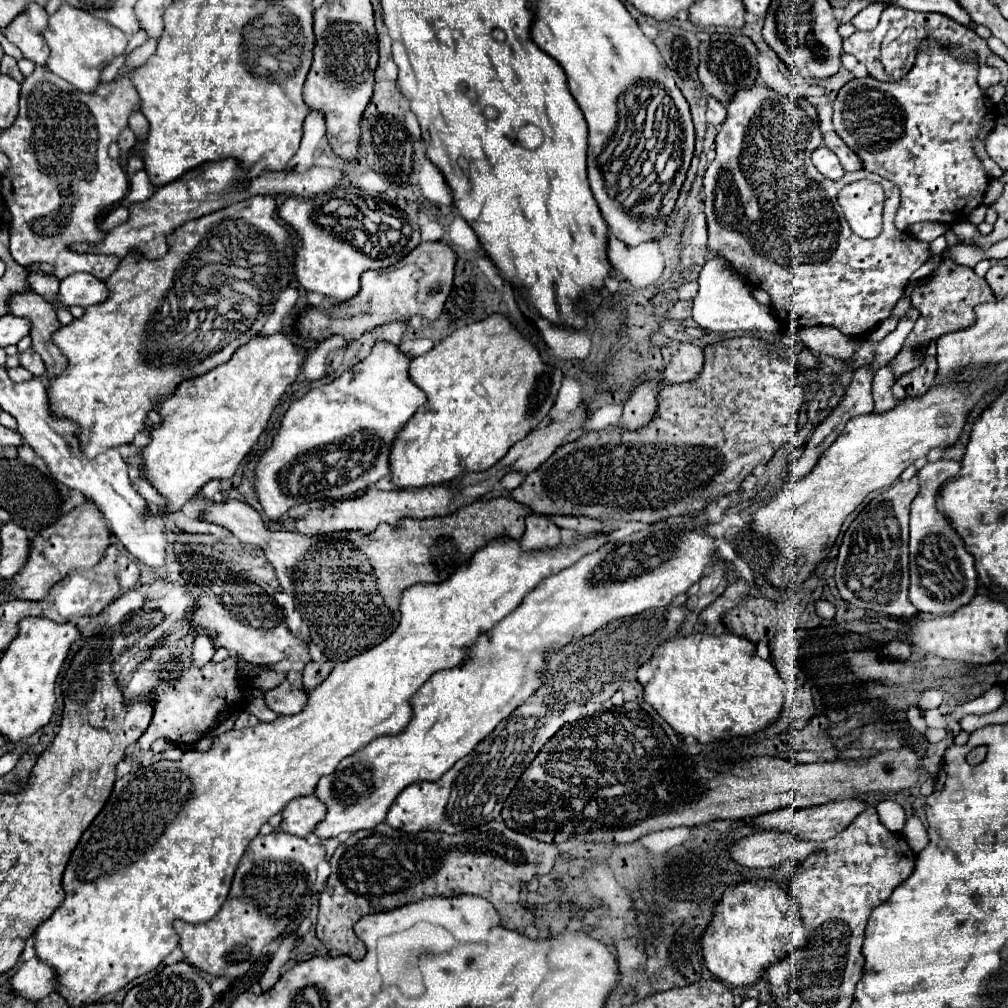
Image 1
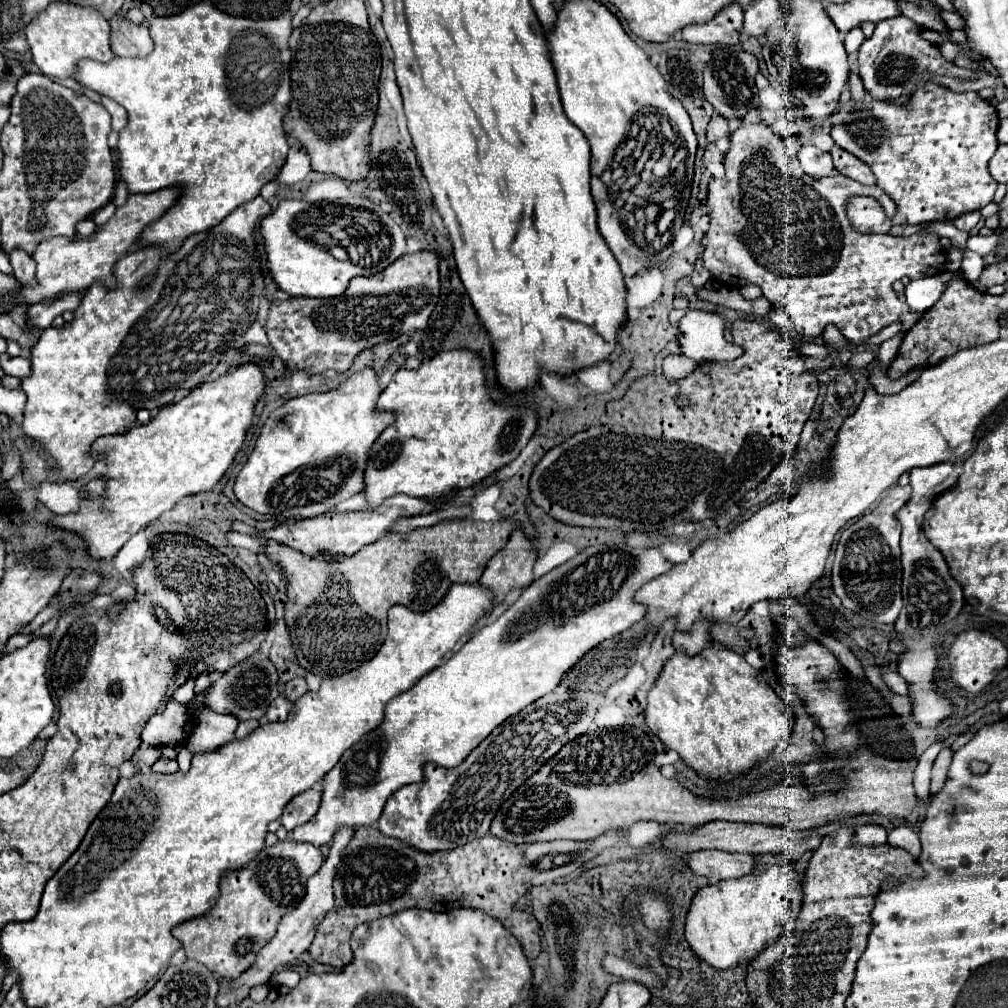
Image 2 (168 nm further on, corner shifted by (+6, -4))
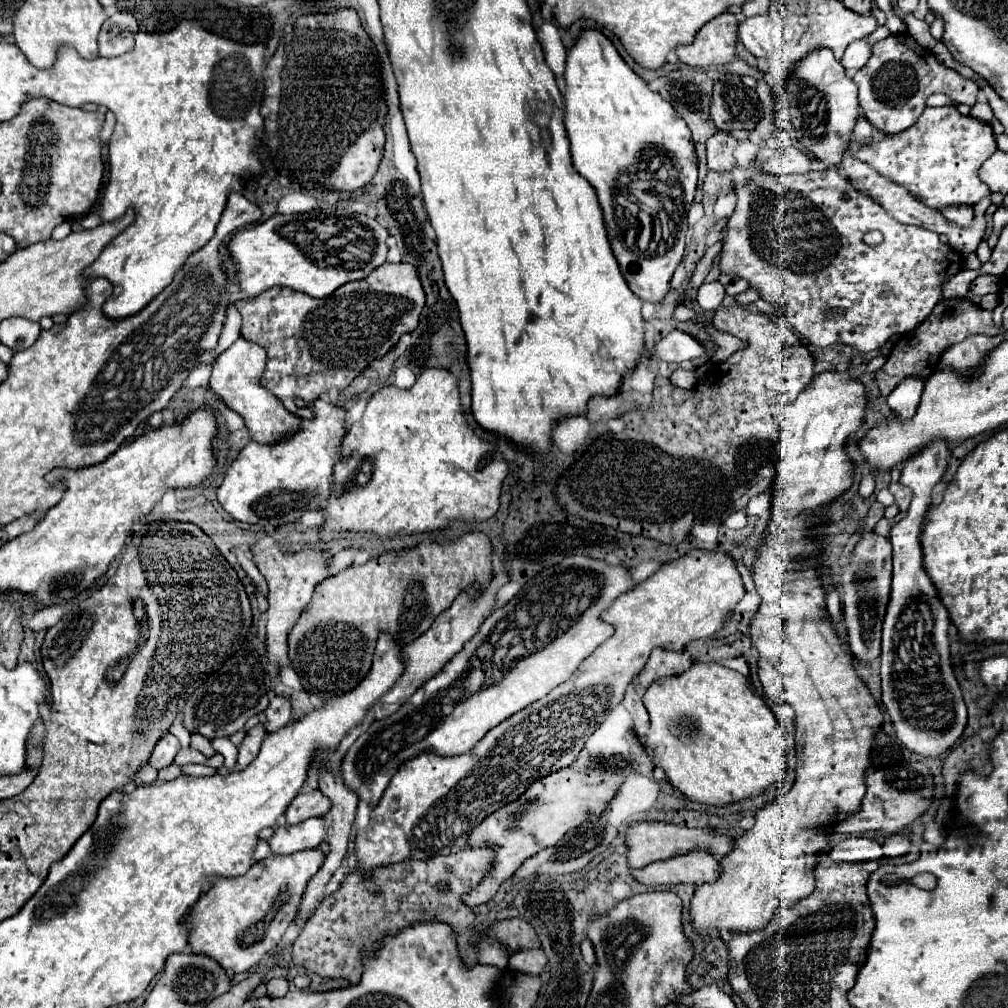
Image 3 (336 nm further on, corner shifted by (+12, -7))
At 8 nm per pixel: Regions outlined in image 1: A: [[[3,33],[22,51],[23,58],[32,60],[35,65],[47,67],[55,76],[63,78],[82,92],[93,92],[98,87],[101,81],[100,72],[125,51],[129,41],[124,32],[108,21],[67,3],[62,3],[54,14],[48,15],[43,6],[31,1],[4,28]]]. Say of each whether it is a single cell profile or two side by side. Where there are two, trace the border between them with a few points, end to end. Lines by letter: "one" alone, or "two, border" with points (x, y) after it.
A: two, border (49, 15), (42, 33), (49, 49), (46, 60), (47, 66)

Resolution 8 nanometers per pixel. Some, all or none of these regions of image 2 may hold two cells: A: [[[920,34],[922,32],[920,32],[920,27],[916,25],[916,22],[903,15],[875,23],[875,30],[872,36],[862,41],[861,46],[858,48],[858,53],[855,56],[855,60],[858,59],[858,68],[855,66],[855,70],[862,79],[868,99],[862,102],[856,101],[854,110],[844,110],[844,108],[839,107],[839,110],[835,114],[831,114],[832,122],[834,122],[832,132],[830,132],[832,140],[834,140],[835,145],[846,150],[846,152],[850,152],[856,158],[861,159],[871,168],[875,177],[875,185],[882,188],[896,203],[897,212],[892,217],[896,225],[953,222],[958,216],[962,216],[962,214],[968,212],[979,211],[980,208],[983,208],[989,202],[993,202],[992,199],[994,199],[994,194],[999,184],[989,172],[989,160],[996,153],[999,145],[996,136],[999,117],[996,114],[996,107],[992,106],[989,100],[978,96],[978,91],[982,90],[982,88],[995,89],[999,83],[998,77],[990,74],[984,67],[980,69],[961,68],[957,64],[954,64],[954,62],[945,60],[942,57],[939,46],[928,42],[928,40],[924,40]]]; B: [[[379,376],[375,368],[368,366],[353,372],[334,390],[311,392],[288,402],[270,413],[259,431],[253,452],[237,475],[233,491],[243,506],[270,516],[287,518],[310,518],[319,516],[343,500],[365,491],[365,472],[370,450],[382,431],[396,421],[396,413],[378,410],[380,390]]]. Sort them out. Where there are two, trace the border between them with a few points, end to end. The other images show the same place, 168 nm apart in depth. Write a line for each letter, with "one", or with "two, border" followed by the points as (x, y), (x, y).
A: two, border (977, 93), (954, 90), (926, 80), (903, 102), (868, 98)
B: one

